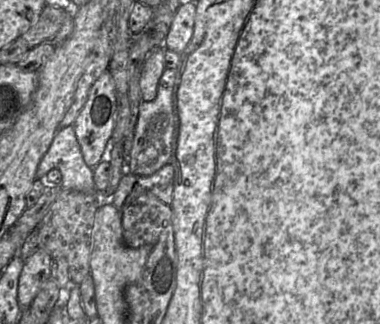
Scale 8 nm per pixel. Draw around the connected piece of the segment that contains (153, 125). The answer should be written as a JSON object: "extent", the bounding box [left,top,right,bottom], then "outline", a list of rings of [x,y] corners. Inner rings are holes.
{"extent":[126,68,176,177],"outline":[[[166,68],[159,81],[156,98],[150,102],[140,102],[131,148],[127,156],[126,170],[128,173],[147,177],[168,163],[172,163],[172,152],[176,138],[175,80],[176,69]]]}

